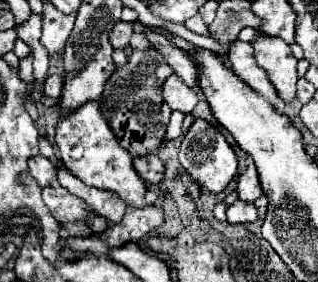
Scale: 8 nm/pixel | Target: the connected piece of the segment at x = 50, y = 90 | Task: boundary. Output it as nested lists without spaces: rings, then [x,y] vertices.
[[[50,75],[44,85],[44,93],[50,99],[58,99],[62,93],[62,75]]]

